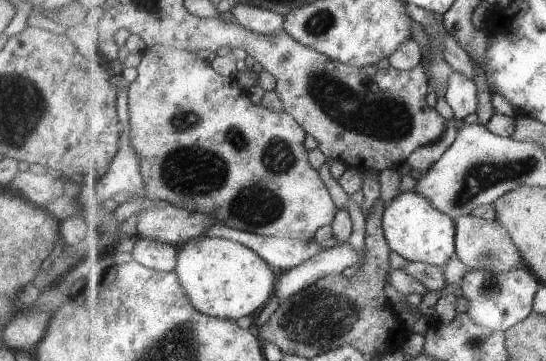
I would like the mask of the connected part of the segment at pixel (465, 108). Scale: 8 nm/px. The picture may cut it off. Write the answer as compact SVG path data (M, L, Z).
M454 69L447 78L447 88L443 97L456 120L462 120L465 116L477 112L475 82Z

